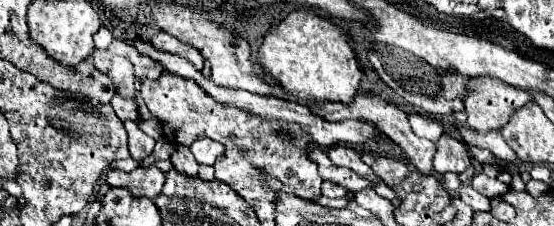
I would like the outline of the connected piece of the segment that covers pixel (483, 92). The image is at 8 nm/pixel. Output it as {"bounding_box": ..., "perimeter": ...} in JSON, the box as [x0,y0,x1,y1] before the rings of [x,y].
{"bounding_box":[464,77,530,133],"perimeter":[[[476,77],[466,85],[470,89],[464,97],[464,109],[468,115],[466,123],[480,133],[502,129],[510,115],[530,101],[530,95],[524,89],[516,89],[492,77]]]}

